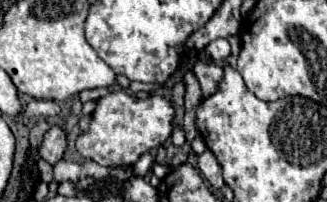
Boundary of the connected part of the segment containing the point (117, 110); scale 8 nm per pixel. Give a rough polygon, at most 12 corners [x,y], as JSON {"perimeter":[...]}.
{"perimeter":[[126,92],[98,100],[76,150],[132,166],[170,138],[172,104]]}

